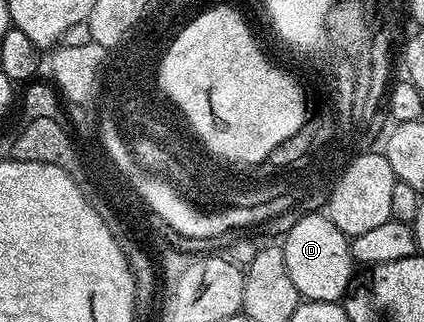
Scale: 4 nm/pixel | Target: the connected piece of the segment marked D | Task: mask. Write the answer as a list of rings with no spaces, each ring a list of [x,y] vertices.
[[[307,211],[300,221],[291,225],[287,238],[281,241],[285,255],[285,267],[289,267],[289,276],[293,278],[293,287],[297,287],[300,298],[308,301],[333,301],[342,302],[347,295],[347,290],[353,284],[353,262],[351,259],[351,243],[349,238],[335,226],[330,217],[319,211]]]

